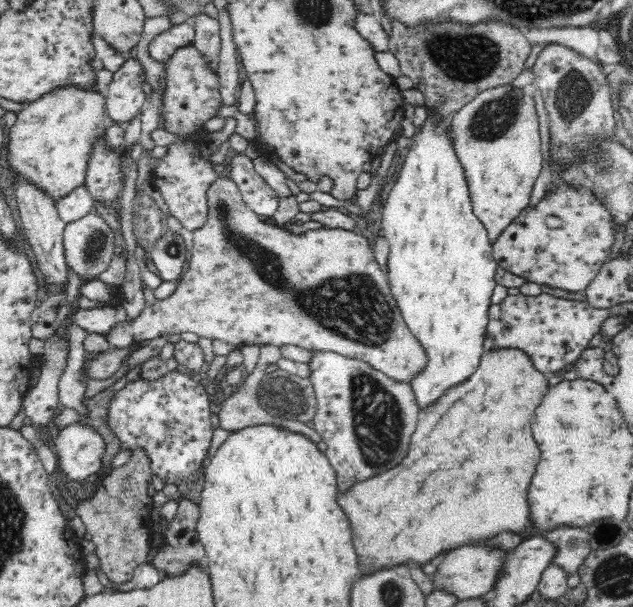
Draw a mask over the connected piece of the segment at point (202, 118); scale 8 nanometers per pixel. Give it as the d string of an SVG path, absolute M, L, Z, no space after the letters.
M192 44L176 49L163 68L159 126L173 136L173 141L170 140L166 145L164 156L148 174L148 178L180 226L188 232L194 232L206 224L209 214L208 192L221 180L217 166L208 156L204 156L209 133L206 124L212 118L220 117L225 108L220 92L221 78Z

